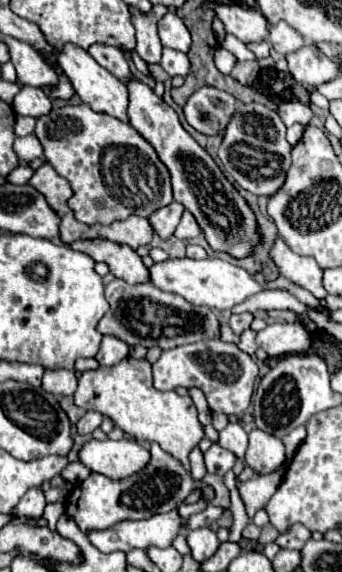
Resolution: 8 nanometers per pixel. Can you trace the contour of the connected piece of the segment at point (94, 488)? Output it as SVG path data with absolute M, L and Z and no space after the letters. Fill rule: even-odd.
M152 443L150 453L152 453L150 463L136 475L130 475L126 479L110 479L92 473L86 481L76 485L66 497L68 517L72 517L82 531L90 531L90 529L108 529L126 519L150 519L150 515L170 511L178 511L182 519L188 519L190 515L200 513L210 505L210 501L216 495L210 485L192 479L192 475L182 467L182 463L174 459L170 453L162 451L158 443ZM194 489L202 491L200 499L196 503L186 503L186 497Z

